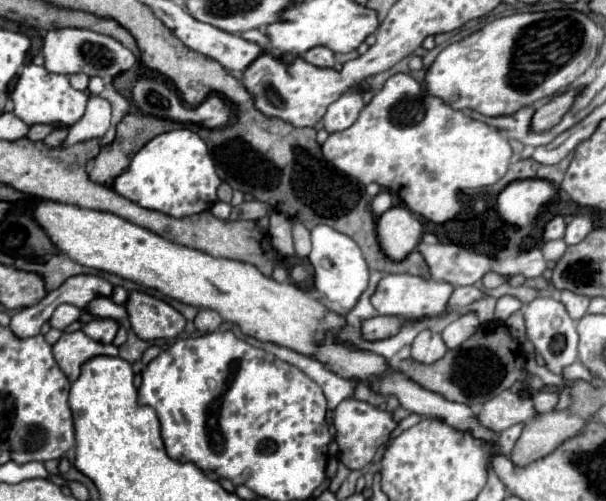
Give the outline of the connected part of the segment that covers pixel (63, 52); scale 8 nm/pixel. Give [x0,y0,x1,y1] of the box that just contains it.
[43,29,137,77]

